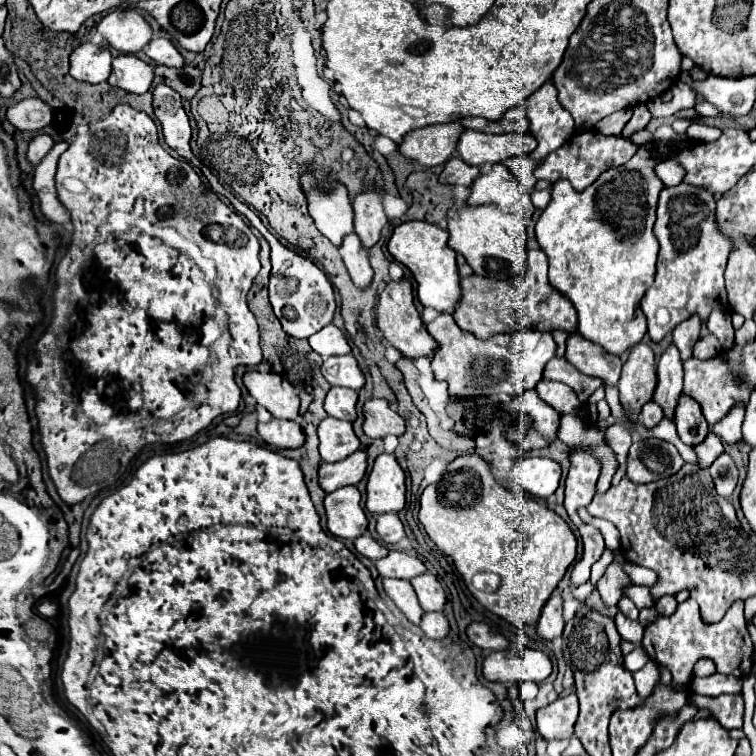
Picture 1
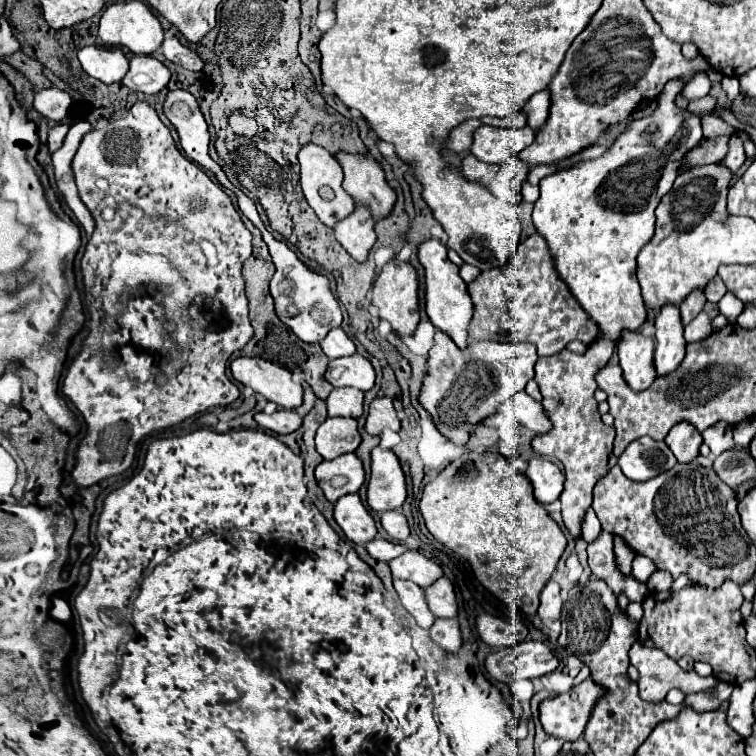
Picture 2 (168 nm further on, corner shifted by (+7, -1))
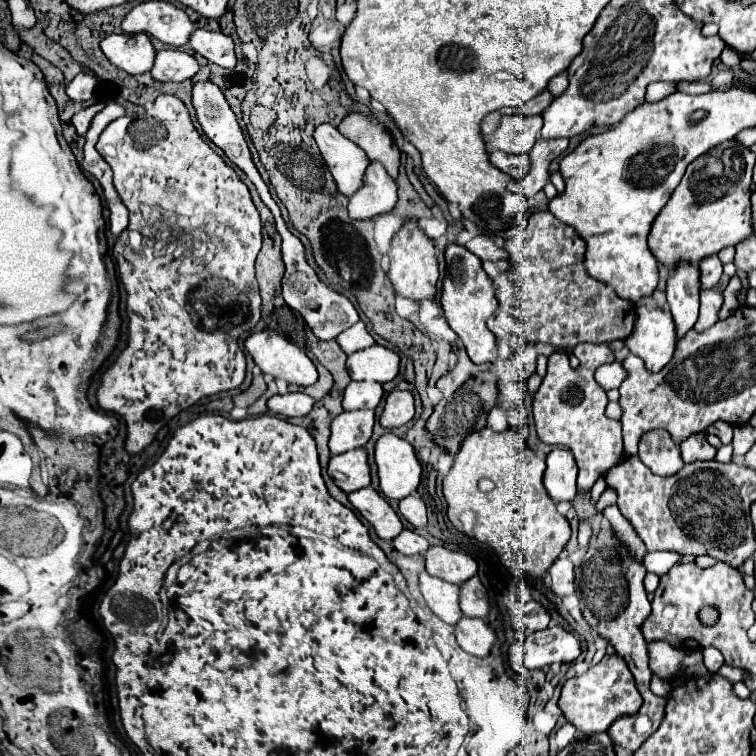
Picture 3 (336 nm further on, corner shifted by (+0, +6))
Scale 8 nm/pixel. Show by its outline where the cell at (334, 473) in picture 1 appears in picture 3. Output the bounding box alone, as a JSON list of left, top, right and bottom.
[327,448,369,492]

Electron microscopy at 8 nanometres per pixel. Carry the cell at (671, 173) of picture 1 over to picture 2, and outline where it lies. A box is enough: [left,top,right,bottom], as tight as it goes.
[680,115,736,171]

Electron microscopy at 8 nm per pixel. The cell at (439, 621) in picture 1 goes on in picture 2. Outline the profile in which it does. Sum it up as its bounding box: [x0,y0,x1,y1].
[430,619,462,653]

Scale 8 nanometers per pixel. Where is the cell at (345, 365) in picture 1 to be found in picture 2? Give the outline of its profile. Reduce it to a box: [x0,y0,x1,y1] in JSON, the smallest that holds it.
[326,353,376,391]

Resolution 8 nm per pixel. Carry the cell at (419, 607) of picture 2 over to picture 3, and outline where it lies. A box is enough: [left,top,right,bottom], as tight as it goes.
[419,572,463,624]

